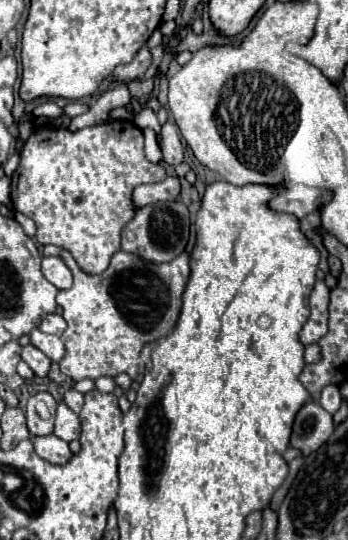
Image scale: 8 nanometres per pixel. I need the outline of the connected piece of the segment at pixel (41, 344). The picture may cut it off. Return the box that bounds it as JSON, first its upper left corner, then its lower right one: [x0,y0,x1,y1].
[30,329,66,363]

